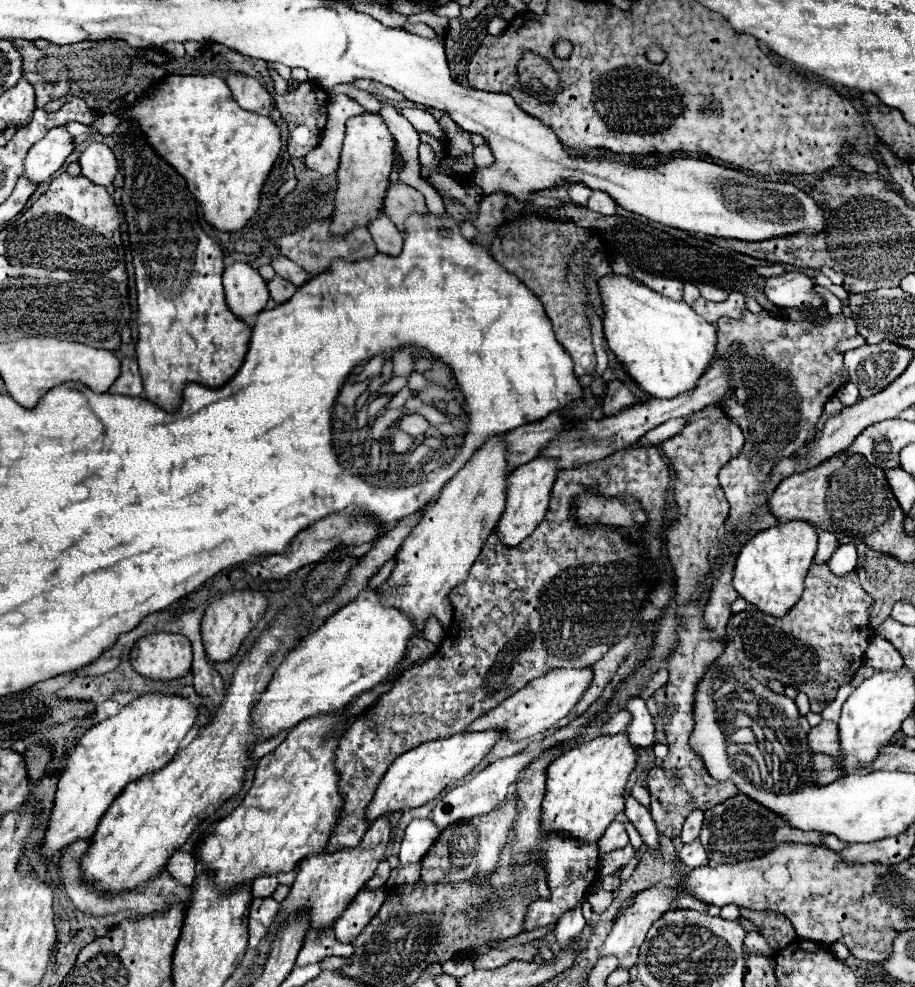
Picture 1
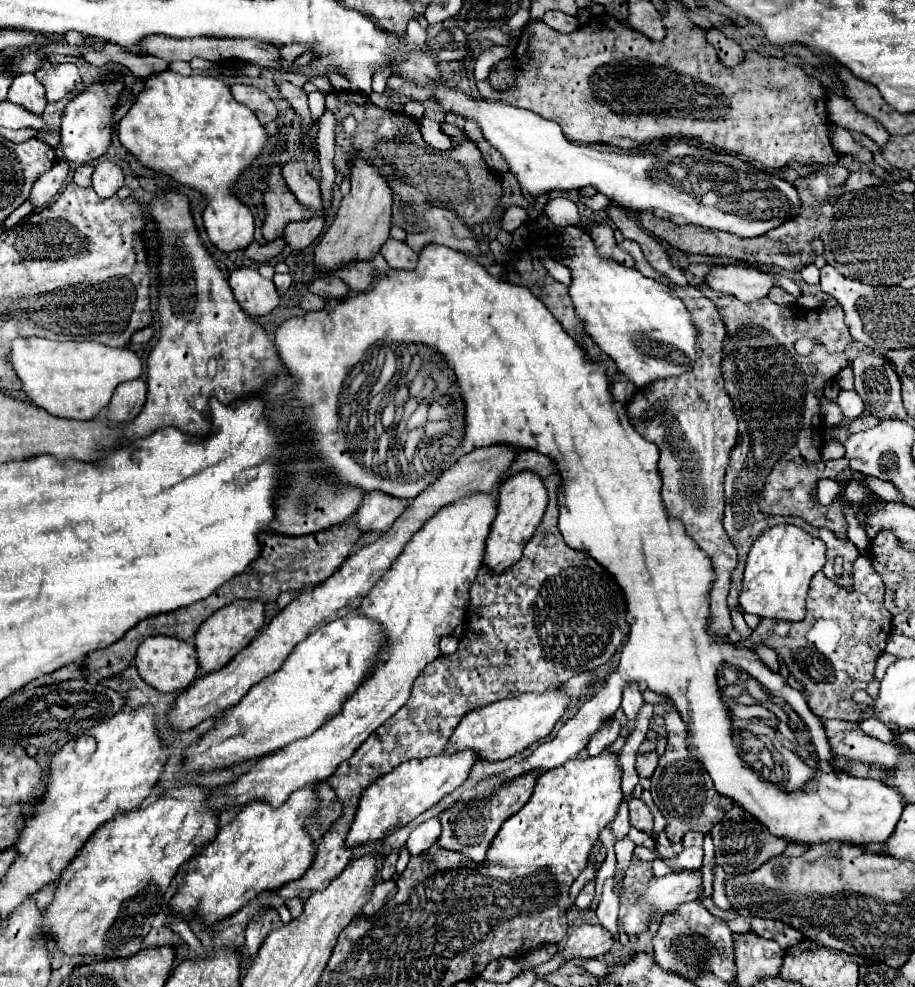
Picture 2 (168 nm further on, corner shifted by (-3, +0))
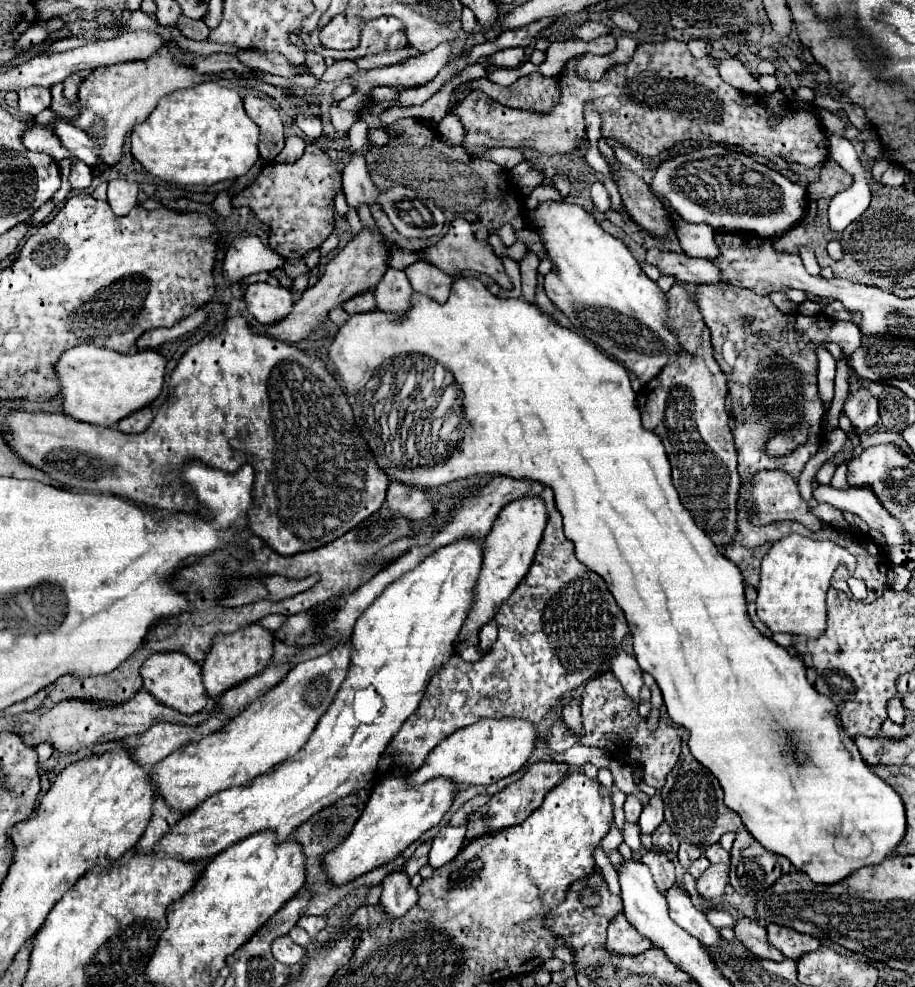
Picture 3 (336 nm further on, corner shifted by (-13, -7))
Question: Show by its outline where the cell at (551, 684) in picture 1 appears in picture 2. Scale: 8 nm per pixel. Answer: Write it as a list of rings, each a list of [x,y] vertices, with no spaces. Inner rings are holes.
[[[554,690],[554,692],[544,692],[544,694],[530,692],[518,698],[508,698],[508,700],[500,700],[500,702],[476,708],[460,720],[446,748],[442,750],[442,754],[472,750],[478,760],[486,760],[486,762],[498,762],[498,760],[512,758],[514,754],[520,754],[534,742],[544,740],[552,732],[560,716],[564,714],[568,702],[570,698],[566,692]]]

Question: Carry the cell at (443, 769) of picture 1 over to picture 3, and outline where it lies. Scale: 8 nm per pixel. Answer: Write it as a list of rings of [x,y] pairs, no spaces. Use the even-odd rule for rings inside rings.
[[[396,777],[378,781],[376,787],[372,789],[372,795],[356,827],[352,829],[344,845],[336,847],[336,851],[330,851],[324,857],[328,879],[336,885],[342,885],[392,861],[412,841],[420,839],[422,833],[426,833],[428,829],[440,823],[444,813],[454,803],[456,789],[458,785],[452,783],[452,779],[442,779],[442,777],[430,779],[422,785],[410,785],[406,783],[406,779],[396,779]]]

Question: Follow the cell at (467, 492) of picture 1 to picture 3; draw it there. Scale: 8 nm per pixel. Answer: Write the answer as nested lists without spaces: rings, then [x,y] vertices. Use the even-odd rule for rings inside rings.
[[[462,537],[450,545],[436,549],[418,567],[390,583],[382,591],[382,595],[376,597],[376,601],[358,617],[352,631],[354,653],[348,677],[342,683],[336,699],[332,701],[332,707],[322,715],[308,743],[292,759],[286,759],[284,763],[272,767],[268,773],[254,777],[246,785],[224,789],[206,799],[192,813],[184,815],[180,823],[176,823],[160,839],[160,851],[168,857],[176,855],[176,859],[184,861],[208,861],[232,843],[256,831],[274,829],[278,833],[278,839],[284,841],[300,823],[310,819],[316,811],[336,803],[338,799],[354,793],[356,789],[370,787],[378,759],[384,753],[388,741],[398,733],[402,723],[416,711],[428,687],[428,679],[432,679],[432,675],[454,653],[456,637],[474,605],[476,583],[484,559],[482,545],[484,539]]]

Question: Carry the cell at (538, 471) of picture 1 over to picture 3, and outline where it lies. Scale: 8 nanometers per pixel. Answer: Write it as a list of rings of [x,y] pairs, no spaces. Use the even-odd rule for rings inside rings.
[[[540,497],[516,499],[500,511],[492,531],[488,533],[488,537],[484,541],[484,563],[482,563],[482,571],[480,571],[478,585],[476,585],[476,601],[468,615],[468,621],[464,623],[464,627],[458,635],[458,643],[476,641],[476,633],[480,631],[480,627],[488,619],[494,617],[494,613],[504,603],[504,599],[508,599],[508,595],[516,589],[516,583],[520,583],[520,579],[524,579],[524,575],[528,573],[528,567],[532,565],[532,559],[536,555],[536,547],[540,545],[546,523],[548,523],[546,503]]]

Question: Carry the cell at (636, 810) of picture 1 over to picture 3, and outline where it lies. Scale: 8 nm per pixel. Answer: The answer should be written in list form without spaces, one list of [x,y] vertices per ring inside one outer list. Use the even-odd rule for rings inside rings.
[[[654,795],[650,799],[650,803],[642,809],[642,815],[640,815],[638,825],[640,825],[640,829],[642,829],[644,835],[650,835],[650,833],[654,833],[660,827],[662,821],[664,821],[662,799],[660,799],[660,795]]]

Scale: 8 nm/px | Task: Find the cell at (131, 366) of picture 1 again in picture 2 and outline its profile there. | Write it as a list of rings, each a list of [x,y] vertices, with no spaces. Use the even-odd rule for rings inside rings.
[[[142,378],[122,382],[106,410],[106,418],[112,422],[130,422],[138,416],[146,402],[146,382]]]

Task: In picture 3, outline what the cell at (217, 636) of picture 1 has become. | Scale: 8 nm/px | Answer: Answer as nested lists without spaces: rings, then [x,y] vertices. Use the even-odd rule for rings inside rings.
[[[260,623],[244,625],[234,633],[216,635],[202,665],[202,679],[208,695],[214,699],[220,693],[228,691],[230,687],[234,687],[236,683],[248,679],[250,675],[260,673],[272,659],[272,645],[274,645],[274,633],[264,629]]]

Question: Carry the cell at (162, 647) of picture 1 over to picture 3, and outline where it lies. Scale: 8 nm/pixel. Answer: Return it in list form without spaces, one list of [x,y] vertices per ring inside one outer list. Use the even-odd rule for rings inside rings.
[[[168,651],[168,653],[154,653],[140,669],[142,679],[144,679],[144,687],[164,705],[186,713],[186,715],[194,715],[200,713],[206,703],[208,703],[208,693],[202,685],[202,673],[200,673],[200,665],[196,665],[196,661],[192,661],[188,655],[184,653],[176,653],[176,651]]]

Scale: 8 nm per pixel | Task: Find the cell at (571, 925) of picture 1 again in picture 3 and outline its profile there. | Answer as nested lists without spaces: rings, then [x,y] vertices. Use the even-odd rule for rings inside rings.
[[[612,823],[610,831],[608,831],[608,835],[602,839],[600,847],[604,849],[604,853],[610,853],[612,849],[618,849],[618,847],[620,847],[620,843],[622,843],[622,835],[620,835],[620,831],[616,829],[616,825]]]

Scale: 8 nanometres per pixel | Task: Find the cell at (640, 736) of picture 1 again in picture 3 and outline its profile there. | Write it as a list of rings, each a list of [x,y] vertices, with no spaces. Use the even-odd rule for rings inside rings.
[[[618,653],[612,661],[612,673],[622,683],[628,697],[632,697],[632,703],[638,705],[642,701],[640,699],[640,689],[642,689],[644,681],[642,681],[642,669],[638,667],[636,659],[628,653]]]

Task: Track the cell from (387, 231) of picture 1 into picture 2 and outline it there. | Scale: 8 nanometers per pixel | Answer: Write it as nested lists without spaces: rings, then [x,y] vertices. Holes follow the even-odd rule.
[[[388,238],[380,252],[386,258],[386,262],[390,264],[390,268],[396,268],[396,270],[414,270],[416,268],[418,254],[412,248],[408,248],[404,242]]]

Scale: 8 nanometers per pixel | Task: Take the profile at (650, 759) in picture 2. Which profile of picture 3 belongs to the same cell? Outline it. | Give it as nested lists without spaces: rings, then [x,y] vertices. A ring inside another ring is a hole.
[[[612,671],[592,679],[584,689],[584,701],[582,701],[582,725],[584,735],[576,737],[574,731],[564,727],[564,723],[556,723],[550,729],[550,747],[556,753],[562,753],[570,749],[574,743],[582,743],[586,747],[598,747],[606,749],[612,757],[618,757],[626,763],[640,763],[644,769],[644,783],[660,791],[664,785],[666,775],[672,771],[672,767],[678,761],[680,755],[680,739],[676,733],[676,727],[668,721],[662,721],[656,729],[656,733],[648,733],[646,719],[638,715],[636,705],[628,699],[624,693],[620,681],[612,675]]]

